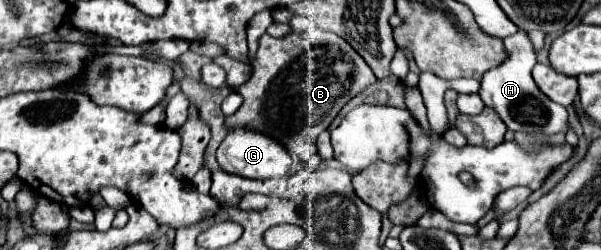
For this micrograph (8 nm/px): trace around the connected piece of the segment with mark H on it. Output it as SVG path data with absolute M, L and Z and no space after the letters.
M518 30L516 34L504 38L504 46L508 52L508 60L492 68L484 74L480 82L480 98L484 100L486 106L494 108L506 128L510 132L528 132L532 136L536 134L558 134L558 132L568 132L568 112L564 106L548 100L546 94L538 90L538 86L532 80L532 66L536 64L534 56L534 46L530 44L526 32Z

